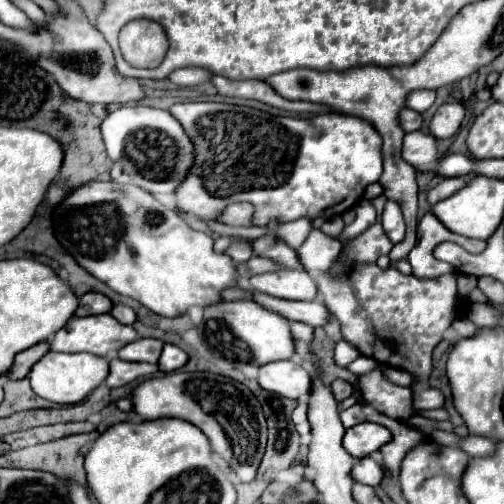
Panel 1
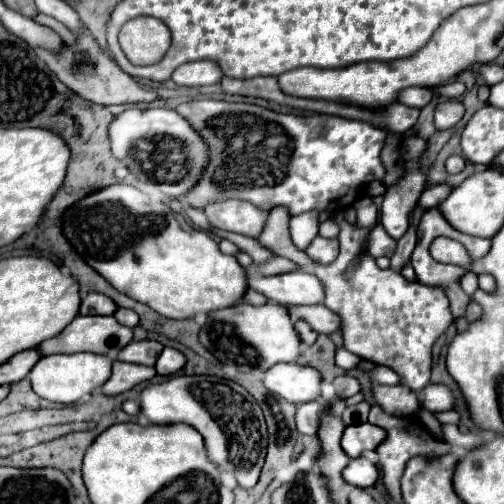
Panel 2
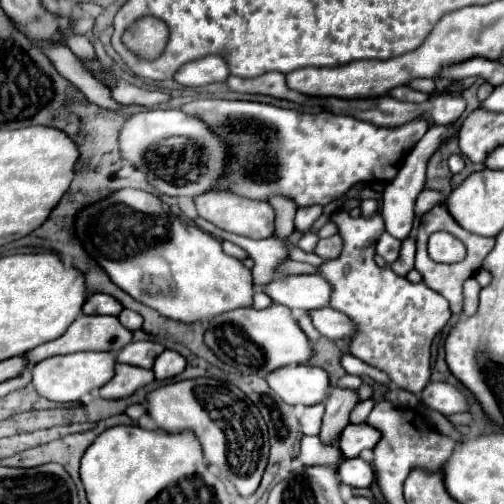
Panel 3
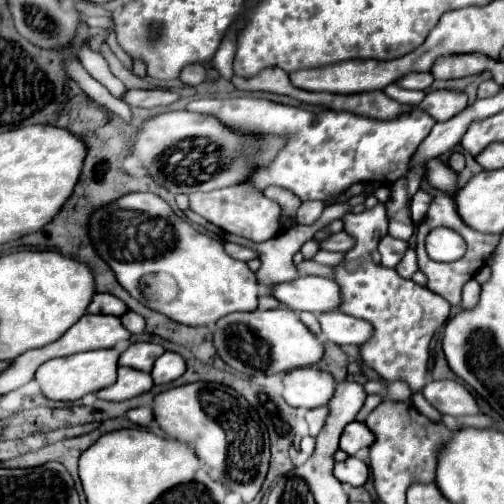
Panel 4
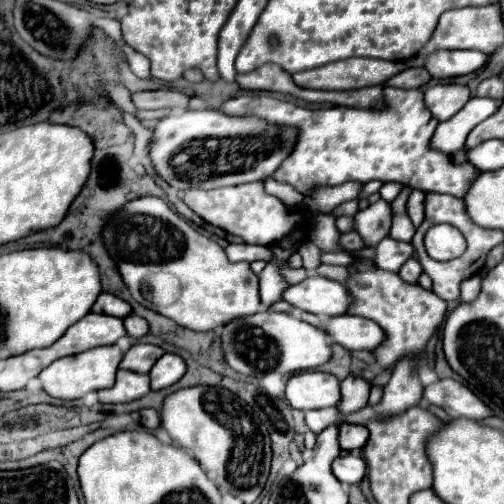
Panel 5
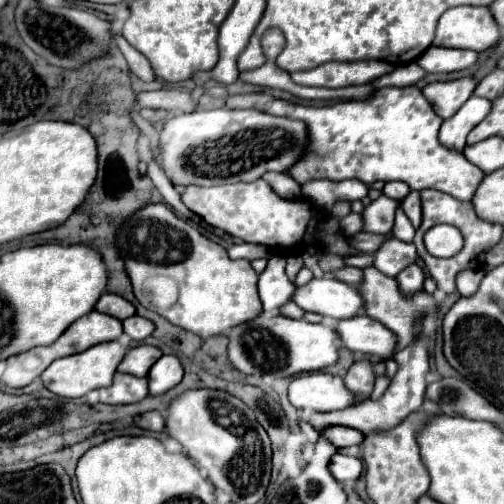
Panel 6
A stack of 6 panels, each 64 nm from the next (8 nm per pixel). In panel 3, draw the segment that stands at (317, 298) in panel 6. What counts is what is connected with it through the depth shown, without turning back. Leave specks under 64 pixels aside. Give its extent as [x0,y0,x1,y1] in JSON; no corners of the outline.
[264,274,332,310]

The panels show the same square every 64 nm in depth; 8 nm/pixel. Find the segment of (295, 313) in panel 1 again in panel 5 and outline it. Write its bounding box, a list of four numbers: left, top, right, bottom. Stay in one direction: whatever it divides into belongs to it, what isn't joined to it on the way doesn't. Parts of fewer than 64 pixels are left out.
[326,316,384,350]

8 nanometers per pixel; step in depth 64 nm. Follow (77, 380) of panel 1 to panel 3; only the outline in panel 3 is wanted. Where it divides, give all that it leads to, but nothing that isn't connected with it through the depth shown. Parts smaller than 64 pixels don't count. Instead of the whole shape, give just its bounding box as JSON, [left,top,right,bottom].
[34,352,116,402]

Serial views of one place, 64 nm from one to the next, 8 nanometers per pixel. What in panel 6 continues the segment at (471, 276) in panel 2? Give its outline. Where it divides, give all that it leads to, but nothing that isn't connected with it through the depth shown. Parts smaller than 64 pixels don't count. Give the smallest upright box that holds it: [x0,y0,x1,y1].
[456,268,484,296]

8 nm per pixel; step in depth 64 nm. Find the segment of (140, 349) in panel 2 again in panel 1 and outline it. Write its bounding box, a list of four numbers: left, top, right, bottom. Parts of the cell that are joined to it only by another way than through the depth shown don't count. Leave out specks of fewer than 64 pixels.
[118,338,164,364]

